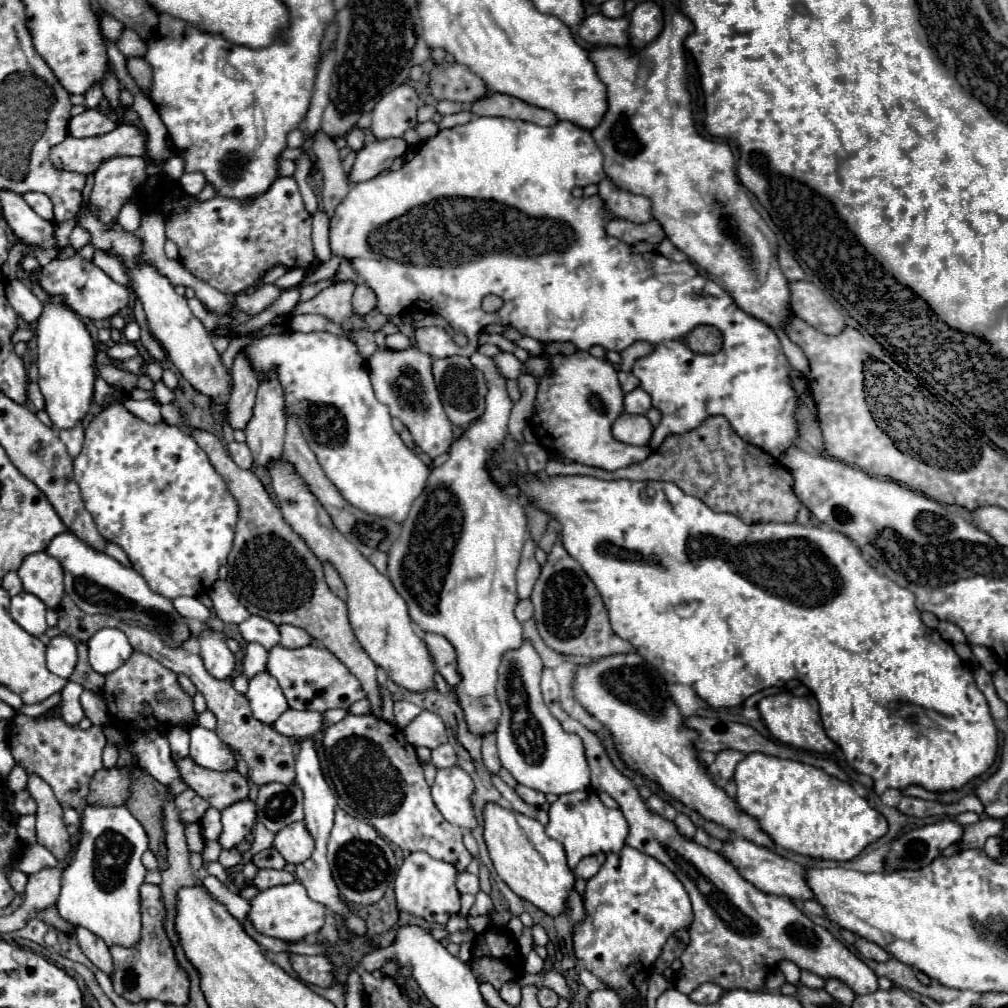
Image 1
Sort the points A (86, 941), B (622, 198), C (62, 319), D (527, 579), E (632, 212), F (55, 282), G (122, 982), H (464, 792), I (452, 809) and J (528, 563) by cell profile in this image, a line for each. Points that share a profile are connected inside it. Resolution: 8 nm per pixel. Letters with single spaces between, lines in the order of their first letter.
A
B E
C
D J
F
G
H I

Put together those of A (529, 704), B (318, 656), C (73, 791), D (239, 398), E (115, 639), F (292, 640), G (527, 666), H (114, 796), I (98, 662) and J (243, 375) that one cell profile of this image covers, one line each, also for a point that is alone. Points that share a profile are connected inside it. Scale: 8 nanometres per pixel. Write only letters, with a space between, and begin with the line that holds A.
A G
B
C
D J
E I
F
H

